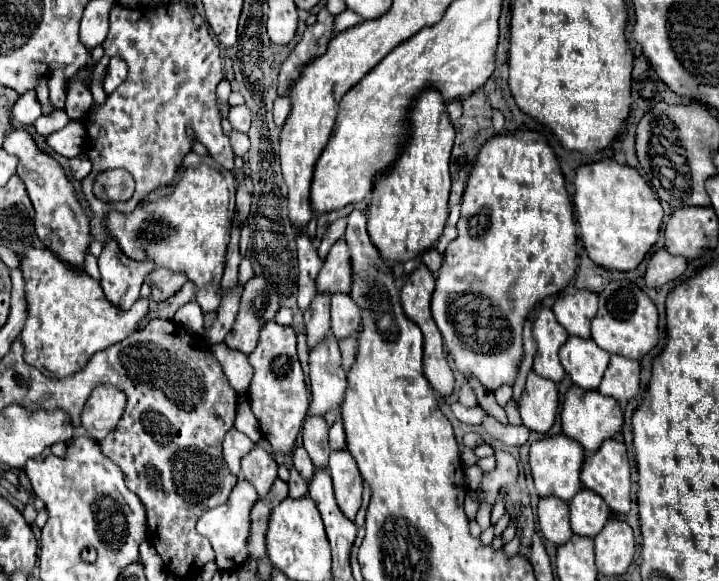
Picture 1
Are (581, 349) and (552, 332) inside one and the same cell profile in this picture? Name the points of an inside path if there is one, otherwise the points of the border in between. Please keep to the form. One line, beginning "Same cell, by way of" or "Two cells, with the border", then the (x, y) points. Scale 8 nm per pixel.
Two cells, with the border (567, 374), (567, 372), (564, 370), (564, 367), (562, 366), (562, 363), (560, 362), (559, 351), (560, 348), (568, 341), (569, 336)

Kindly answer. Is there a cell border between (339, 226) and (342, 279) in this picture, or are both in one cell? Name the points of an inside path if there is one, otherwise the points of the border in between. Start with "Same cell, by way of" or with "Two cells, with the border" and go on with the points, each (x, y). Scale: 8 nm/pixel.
Two cells, with the border (324, 261), (328, 257), (328, 254), (330, 253), (332, 246), (341, 237), (344, 236)

